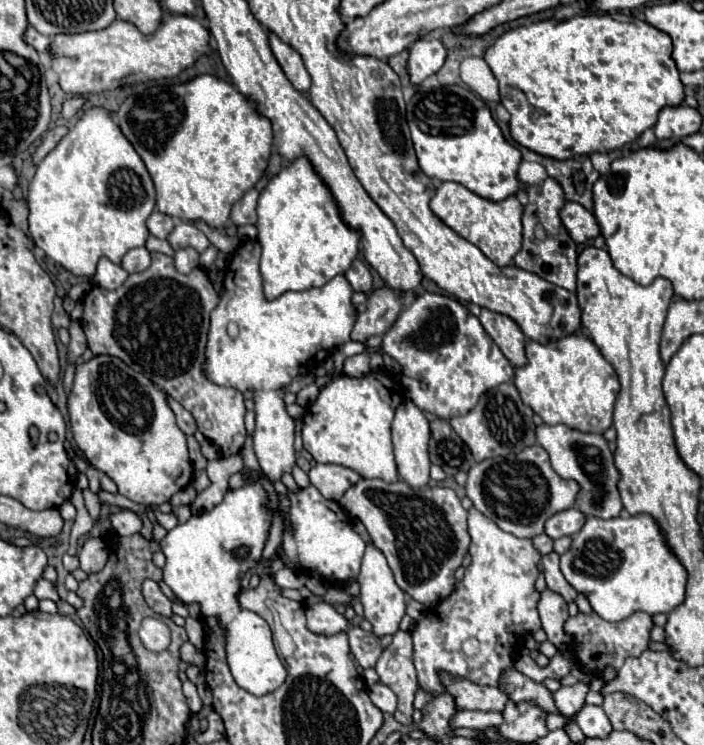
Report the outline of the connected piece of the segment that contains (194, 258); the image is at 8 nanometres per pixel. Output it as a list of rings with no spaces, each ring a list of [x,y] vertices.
[[[190,247],[186,249],[178,249],[176,255],[174,255],[174,263],[176,263],[176,269],[180,273],[190,273],[192,269],[198,267],[198,253]]]

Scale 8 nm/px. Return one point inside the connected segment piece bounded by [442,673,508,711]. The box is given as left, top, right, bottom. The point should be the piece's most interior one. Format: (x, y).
(468, 695)

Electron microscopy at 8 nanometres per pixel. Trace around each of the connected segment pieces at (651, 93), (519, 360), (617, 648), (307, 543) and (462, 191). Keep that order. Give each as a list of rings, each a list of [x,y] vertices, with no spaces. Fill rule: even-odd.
[[[604,13],[604,15],[576,15],[566,21],[538,21],[528,27],[516,27],[512,31],[506,31],[502,37],[496,39],[496,43],[486,51],[484,55],[486,63],[490,65],[492,73],[498,79],[500,85],[500,101],[508,109],[510,117],[510,133],[512,139],[530,151],[536,151],[540,155],[552,157],[552,159],[570,159],[576,155],[590,155],[590,153],[610,153],[618,151],[626,145],[630,145],[634,139],[638,139],[646,129],[656,125],[656,117],[660,109],[664,107],[678,107],[684,101],[684,85],[680,81],[680,71],[676,67],[676,61],[672,59],[672,39],[668,33],[662,33],[660,29],[652,27],[650,23],[624,13]]]
[[[482,309],[480,323],[514,367],[526,365],[526,337],[510,317]]]
[[[578,613],[576,617],[570,617],[564,625],[564,631],[572,635],[574,645],[572,645],[572,655],[574,659],[586,667],[592,673],[602,671],[606,665],[620,669],[628,657],[638,657],[642,651],[646,651],[650,643],[650,629],[652,629],[652,617],[648,613],[632,613],[628,619],[620,623],[610,623],[596,613],[592,615],[582,615]]]
[[[312,485],[300,489],[298,493],[288,493],[288,497],[292,503],[290,515],[292,515],[294,531],[292,533],[284,531],[284,539],[282,539],[284,545],[282,559],[286,561],[286,565],[300,571],[302,567],[304,571],[316,571],[318,575],[326,577],[330,583],[346,583],[358,577],[366,543],[352,529],[346,511],[338,503],[326,501]]]
[[[442,183],[434,197],[430,199],[432,213],[448,225],[452,231],[456,231],[466,241],[474,243],[492,263],[498,267],[506,267],[512,263],[514,255],[520,251],[522,243],[522,205],[516,197],[508,197],[504,201],[488,201],[478,197],[476,193],[468,191],[460,183]]]

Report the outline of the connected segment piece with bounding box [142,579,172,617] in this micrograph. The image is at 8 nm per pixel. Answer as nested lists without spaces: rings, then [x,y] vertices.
[[[146,579],[144,585],[142,585],[142,595],[146,599],[146,603],[160,615],[166,615],[170,617],[172,615],[172,609],[170,609],[170,599],[160,591],[158,583],[152,581],[152,579]]]

